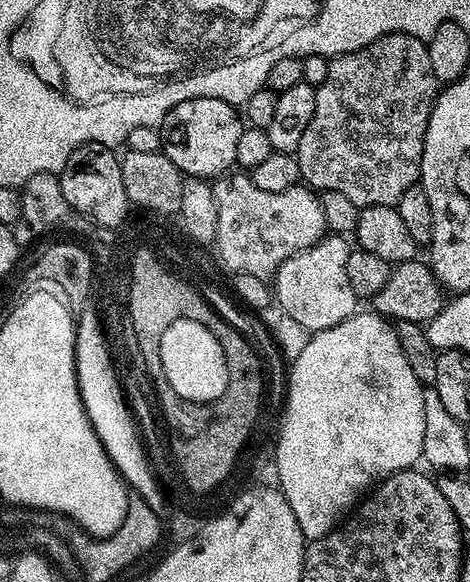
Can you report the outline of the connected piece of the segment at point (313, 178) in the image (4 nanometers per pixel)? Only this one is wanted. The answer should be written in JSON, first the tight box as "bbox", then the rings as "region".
{"bbox":[295,33,439,208],"region":[[[395,33],[379,37],[363,49],[332,56],[327,77],[316,89],[315,117],[295,152],[302,180],[318,193],[343,193],[358,208],[396,205],[407,189],[418,186],[427,121],[439,90],[426,40]]]}

